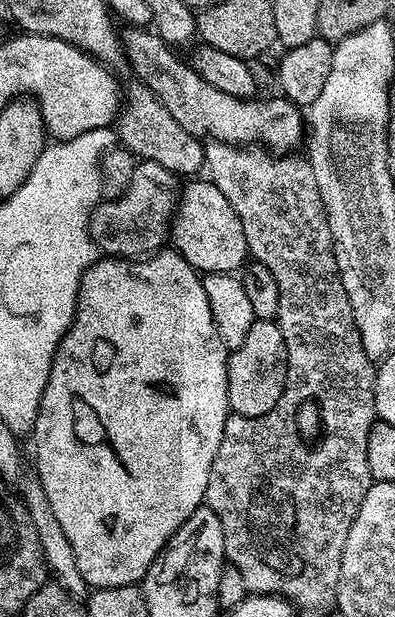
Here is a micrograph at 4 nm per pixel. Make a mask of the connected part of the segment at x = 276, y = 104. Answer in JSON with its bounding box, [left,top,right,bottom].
[120,26,304,153]

